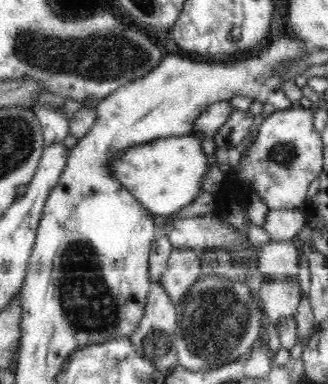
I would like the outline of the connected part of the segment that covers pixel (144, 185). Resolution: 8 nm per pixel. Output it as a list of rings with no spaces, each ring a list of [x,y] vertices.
[[[192,133],[154,139],[119,152],[111,161],[111,176],[153,215],[170,217],[187,207],[201,188],[209,163],[200,138]]]

